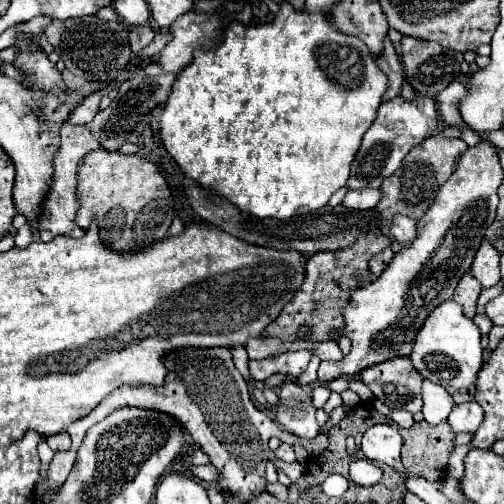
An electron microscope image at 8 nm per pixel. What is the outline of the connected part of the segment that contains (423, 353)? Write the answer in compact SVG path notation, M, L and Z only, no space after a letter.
M455 301L441 303L417 333L411 353L413 367L429 381L443 387L469 387L475 383L483 365L483 347L479 327L463 315L463 307Z

